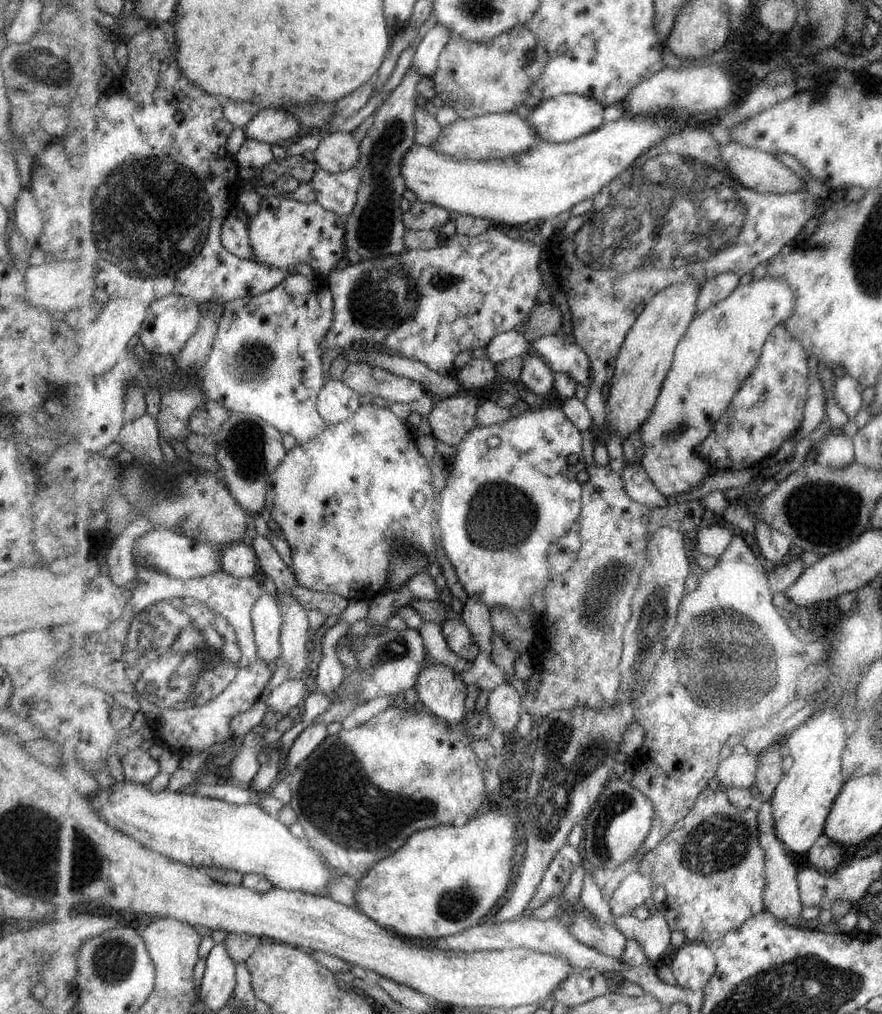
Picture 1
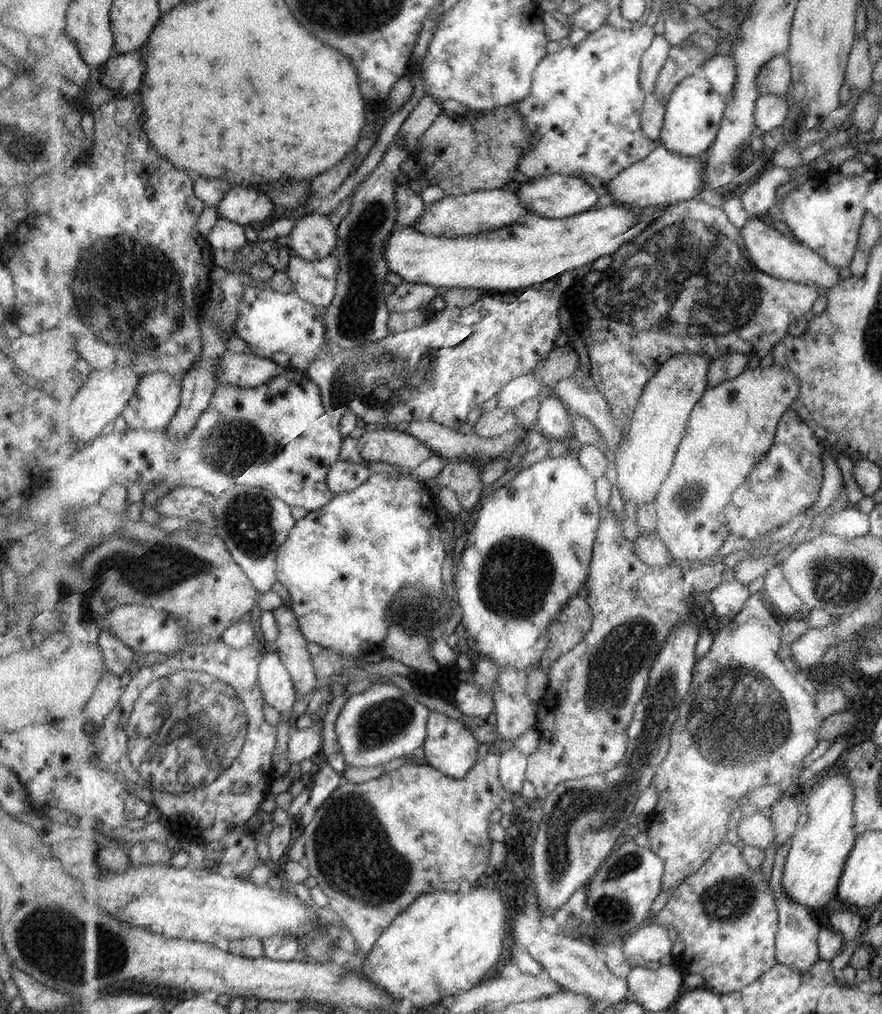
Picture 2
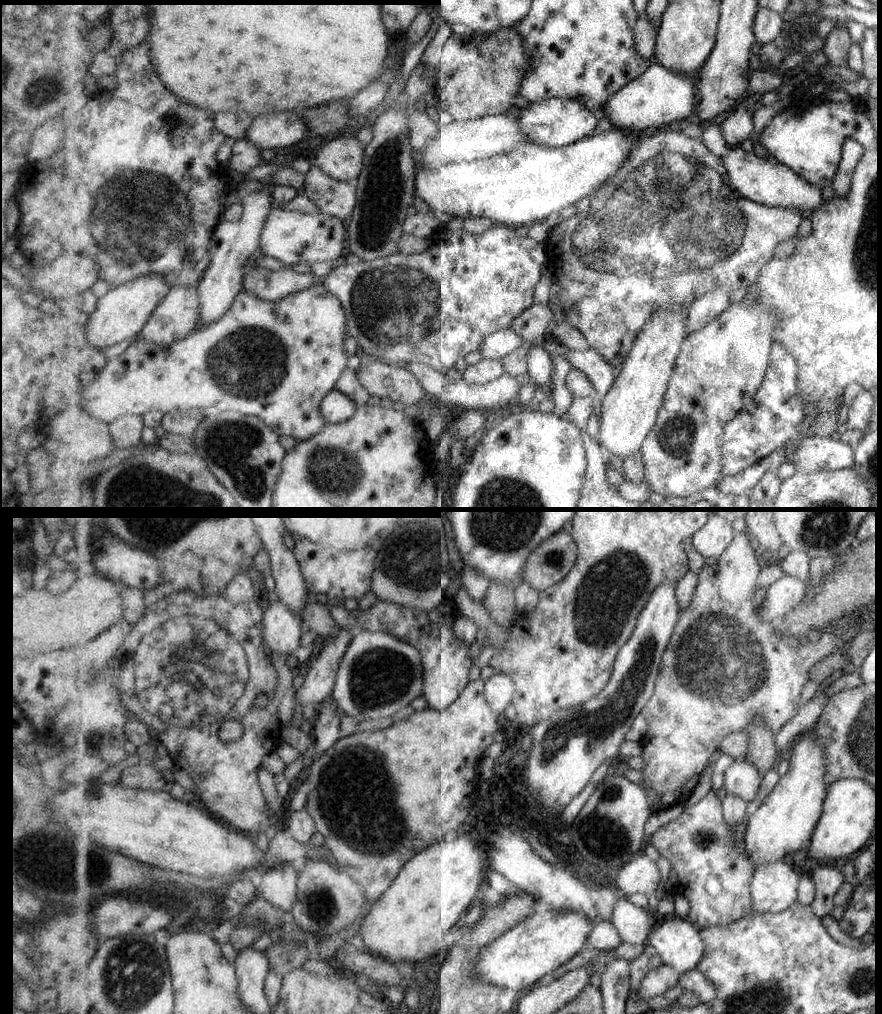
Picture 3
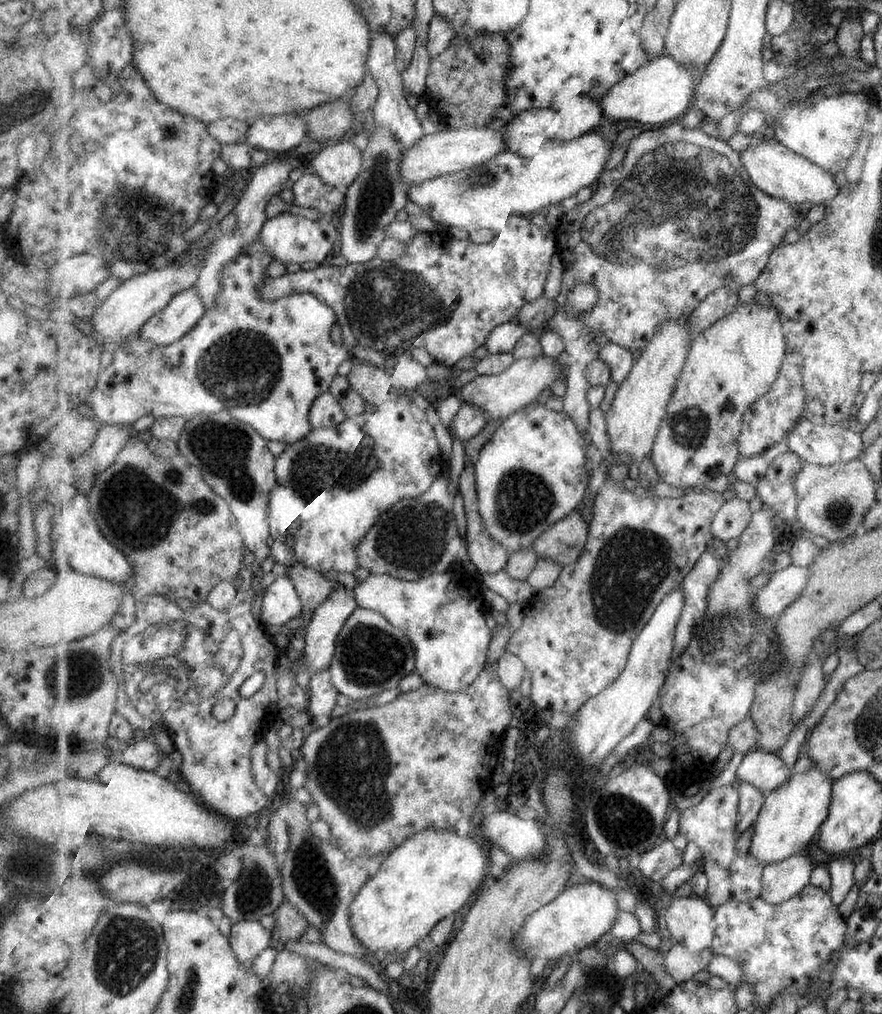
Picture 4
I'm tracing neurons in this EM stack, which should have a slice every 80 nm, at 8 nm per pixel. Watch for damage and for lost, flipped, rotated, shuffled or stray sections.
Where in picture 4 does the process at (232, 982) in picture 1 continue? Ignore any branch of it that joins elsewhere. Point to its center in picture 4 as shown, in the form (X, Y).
(250, 938)

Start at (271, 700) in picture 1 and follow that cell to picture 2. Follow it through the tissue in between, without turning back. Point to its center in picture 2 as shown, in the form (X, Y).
(304, 745)

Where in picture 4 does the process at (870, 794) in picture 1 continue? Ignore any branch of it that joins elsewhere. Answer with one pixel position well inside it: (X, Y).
(858, 810)

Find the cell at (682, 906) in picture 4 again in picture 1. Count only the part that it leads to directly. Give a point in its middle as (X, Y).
(694, 965)

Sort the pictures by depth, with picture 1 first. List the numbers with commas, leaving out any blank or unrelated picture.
1, 2, 3, 4

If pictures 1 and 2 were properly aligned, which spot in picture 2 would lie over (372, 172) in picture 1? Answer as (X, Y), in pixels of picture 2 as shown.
(351, 259)

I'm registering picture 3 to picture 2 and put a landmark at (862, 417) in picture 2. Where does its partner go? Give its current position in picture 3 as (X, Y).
(852, 343)

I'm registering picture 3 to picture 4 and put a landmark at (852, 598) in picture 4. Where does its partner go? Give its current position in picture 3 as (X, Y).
(838, 613)

